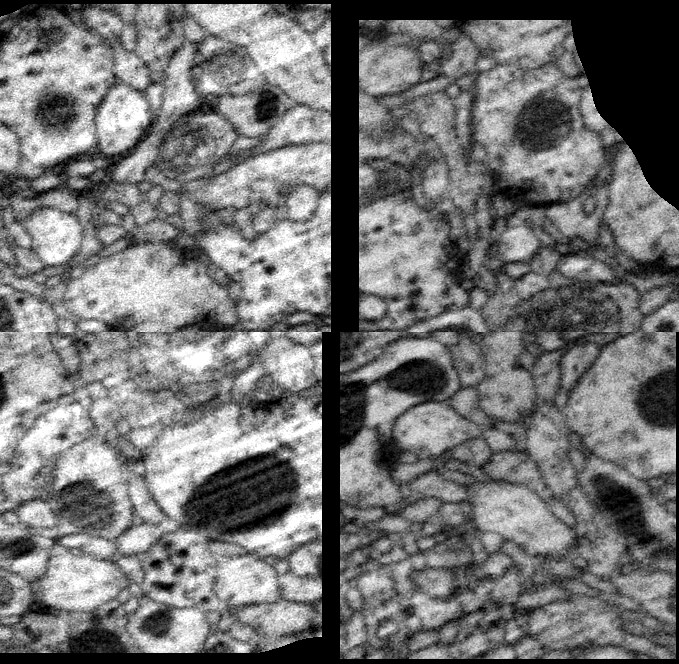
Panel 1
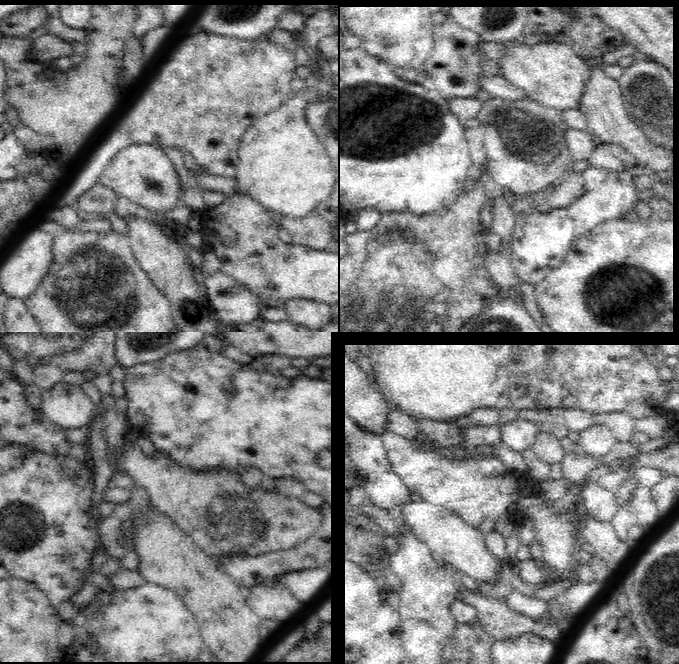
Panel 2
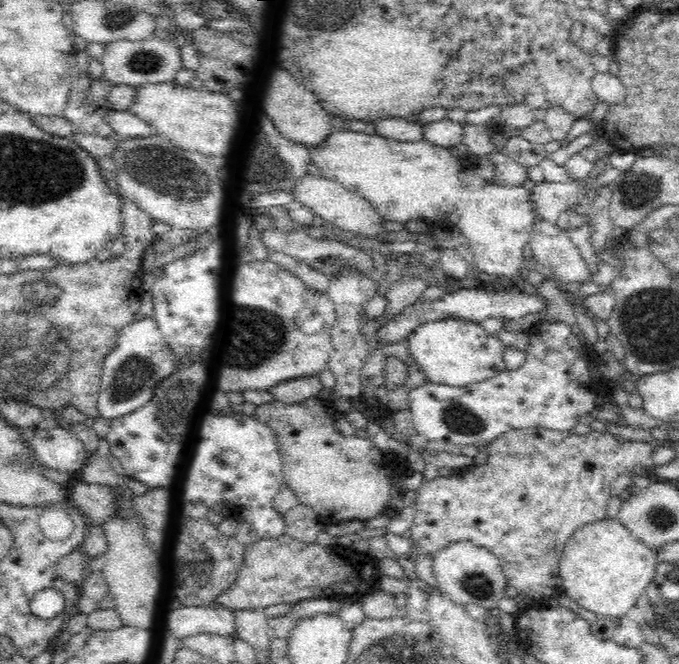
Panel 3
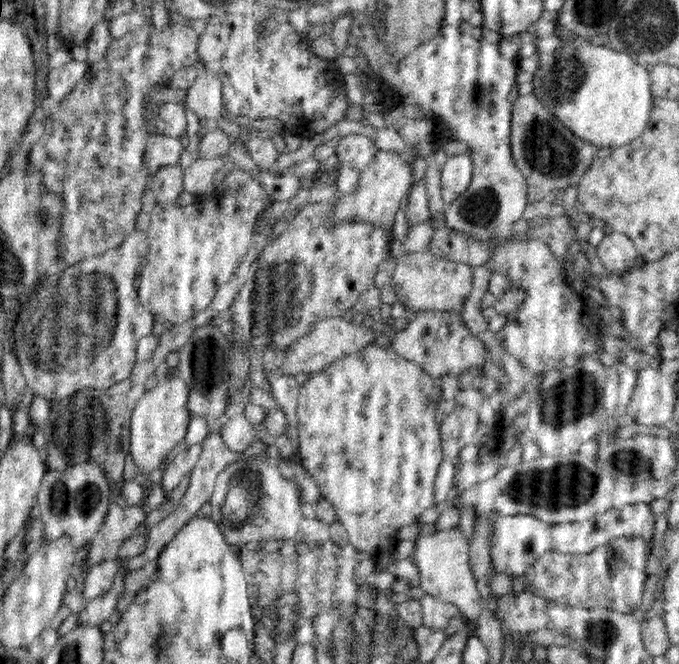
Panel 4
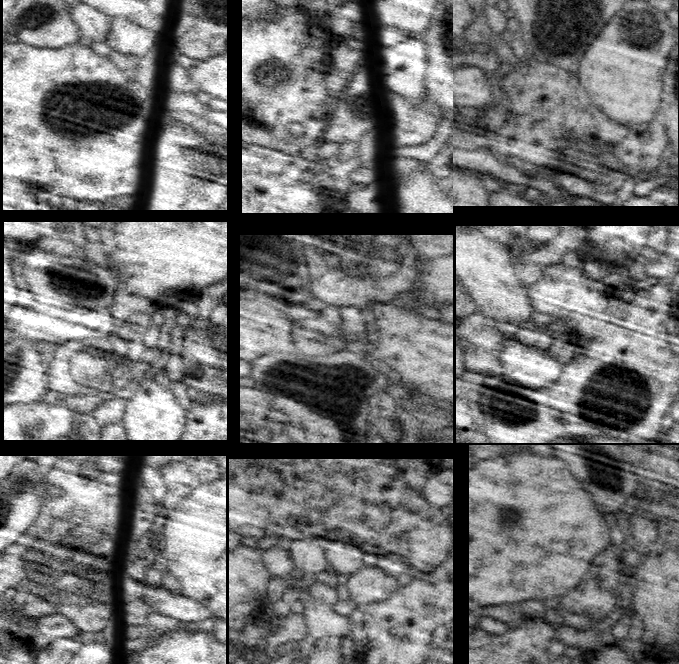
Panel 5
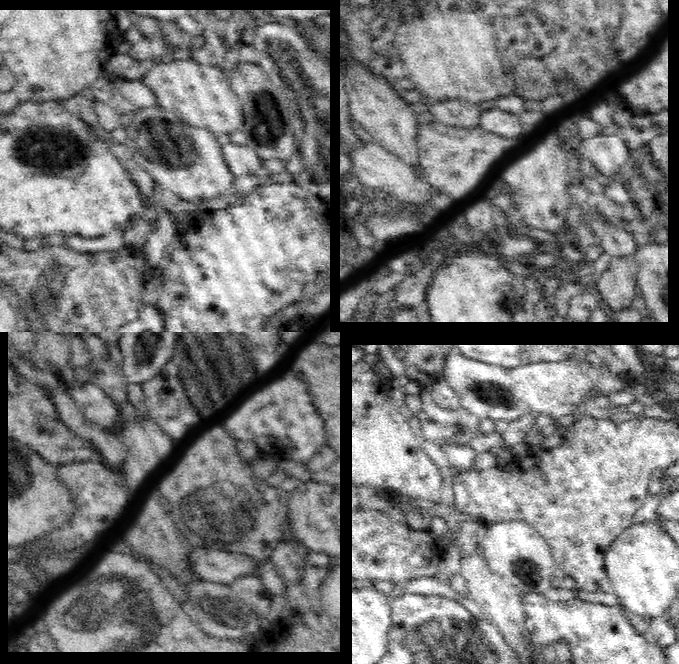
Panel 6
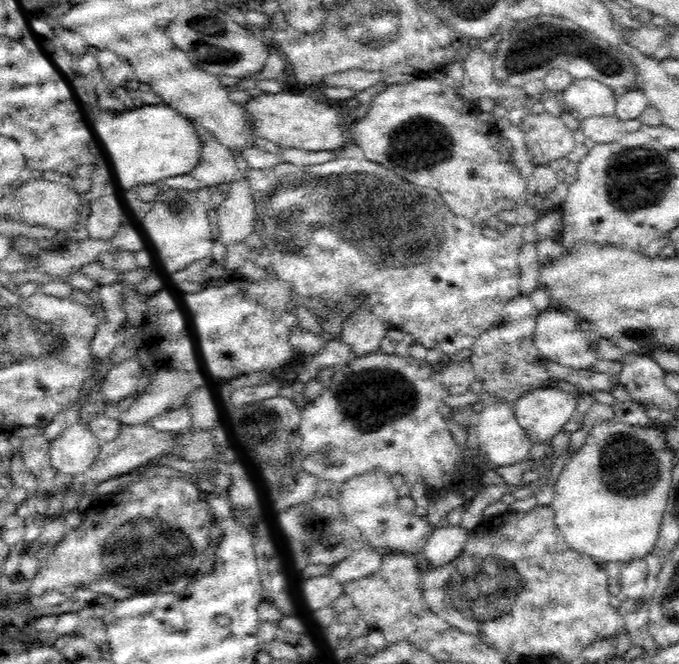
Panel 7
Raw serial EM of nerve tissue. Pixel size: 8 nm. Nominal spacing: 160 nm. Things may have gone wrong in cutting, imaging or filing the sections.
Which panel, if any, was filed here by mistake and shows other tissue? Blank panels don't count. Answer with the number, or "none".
none

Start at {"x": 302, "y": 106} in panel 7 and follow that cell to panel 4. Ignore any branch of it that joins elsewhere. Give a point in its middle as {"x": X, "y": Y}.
{"x": 159, "y": 422}

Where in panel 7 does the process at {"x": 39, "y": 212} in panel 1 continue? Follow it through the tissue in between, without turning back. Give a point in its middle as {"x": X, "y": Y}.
{"x": 445, "y": 544}

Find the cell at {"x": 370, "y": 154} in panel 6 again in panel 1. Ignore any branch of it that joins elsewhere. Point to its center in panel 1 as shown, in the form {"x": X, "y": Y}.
{"x": 517, "y": 513}

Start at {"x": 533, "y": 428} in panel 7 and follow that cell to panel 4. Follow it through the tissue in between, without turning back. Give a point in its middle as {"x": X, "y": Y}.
{"x": 455, "y": 176}

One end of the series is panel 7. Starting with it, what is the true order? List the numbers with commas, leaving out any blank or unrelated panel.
7, 4, 5, 1, 2, 3, 6

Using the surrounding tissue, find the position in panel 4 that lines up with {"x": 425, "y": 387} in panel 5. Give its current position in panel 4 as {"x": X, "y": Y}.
{"x": 220, "y": 277}

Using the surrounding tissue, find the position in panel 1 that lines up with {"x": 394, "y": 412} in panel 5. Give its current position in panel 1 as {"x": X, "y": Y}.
{"x": 602, "y": 552}

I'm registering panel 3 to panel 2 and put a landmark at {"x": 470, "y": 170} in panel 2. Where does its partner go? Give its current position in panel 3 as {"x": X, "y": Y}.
{"x": 124, "y": 217}

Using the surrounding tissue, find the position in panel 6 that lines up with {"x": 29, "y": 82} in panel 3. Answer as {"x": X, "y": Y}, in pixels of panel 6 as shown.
{"x": 65, "y": 57}

